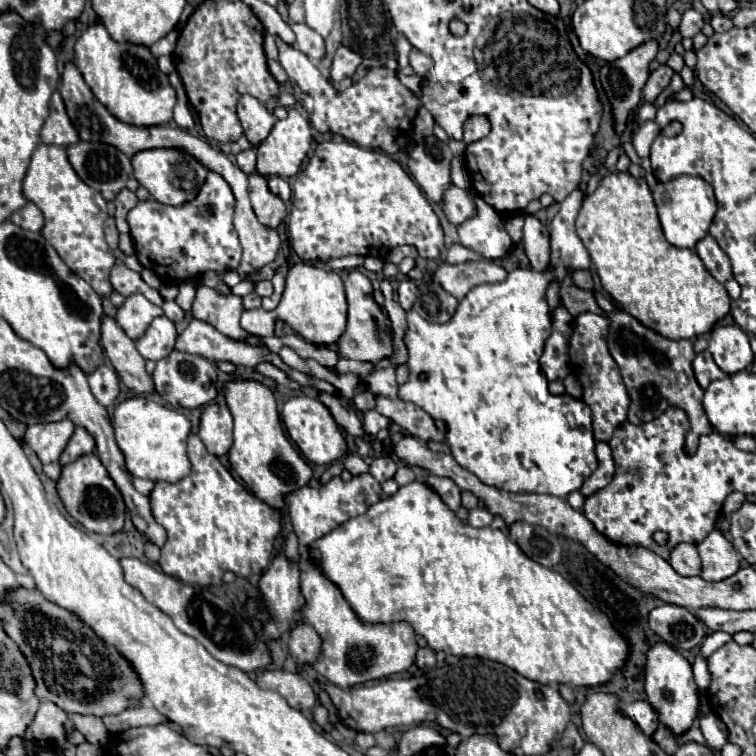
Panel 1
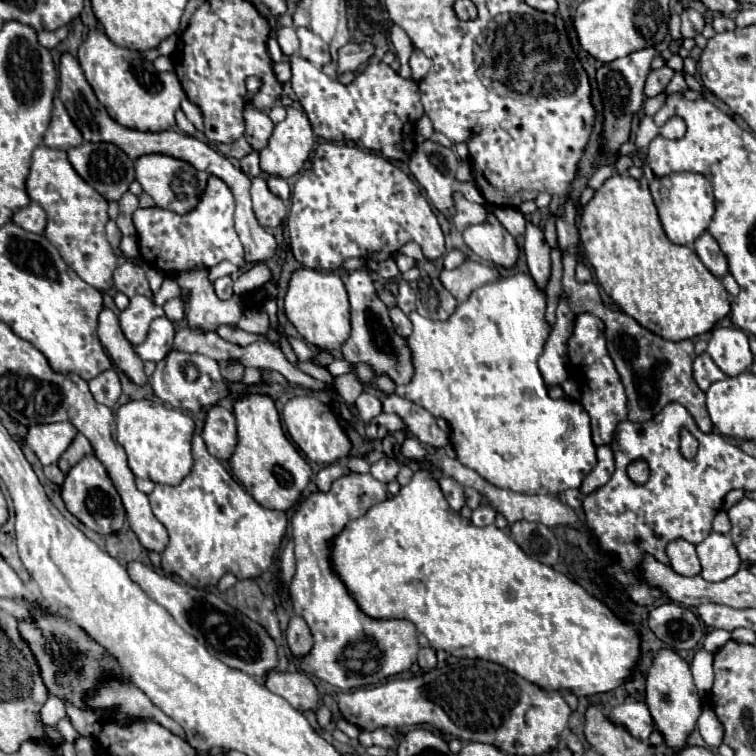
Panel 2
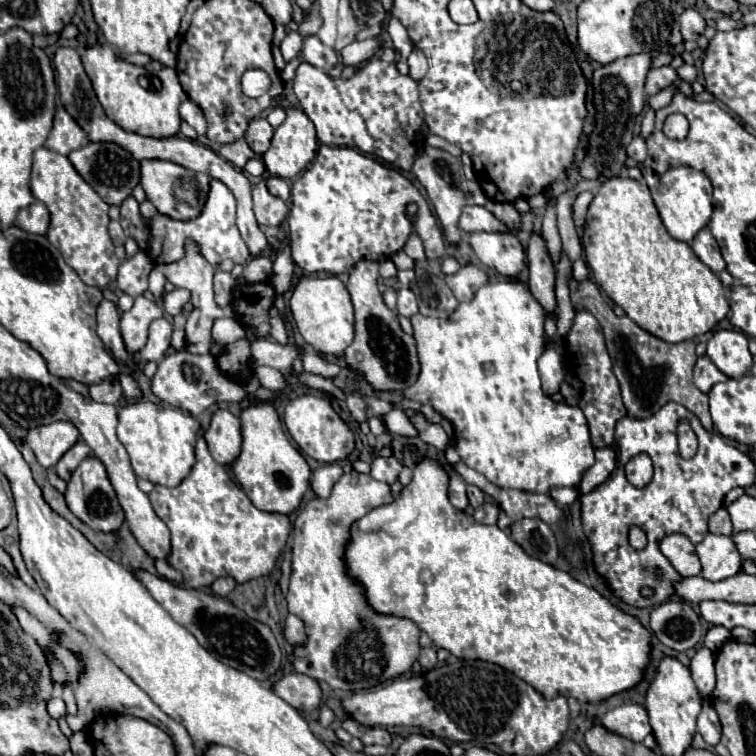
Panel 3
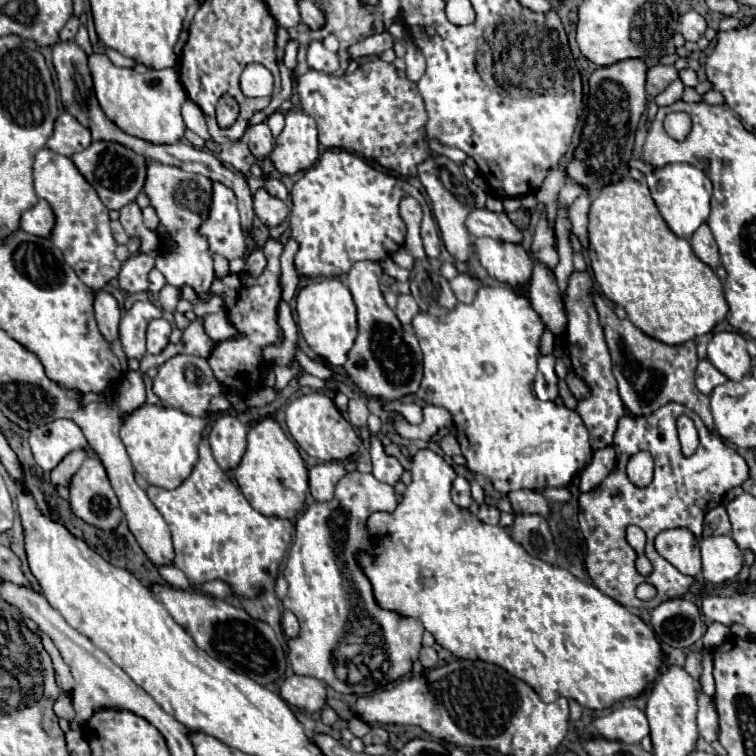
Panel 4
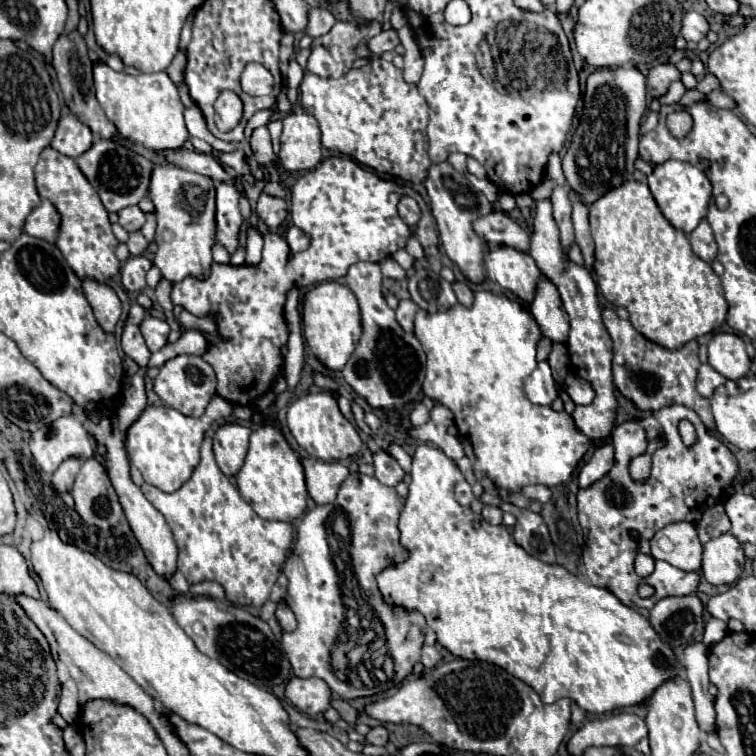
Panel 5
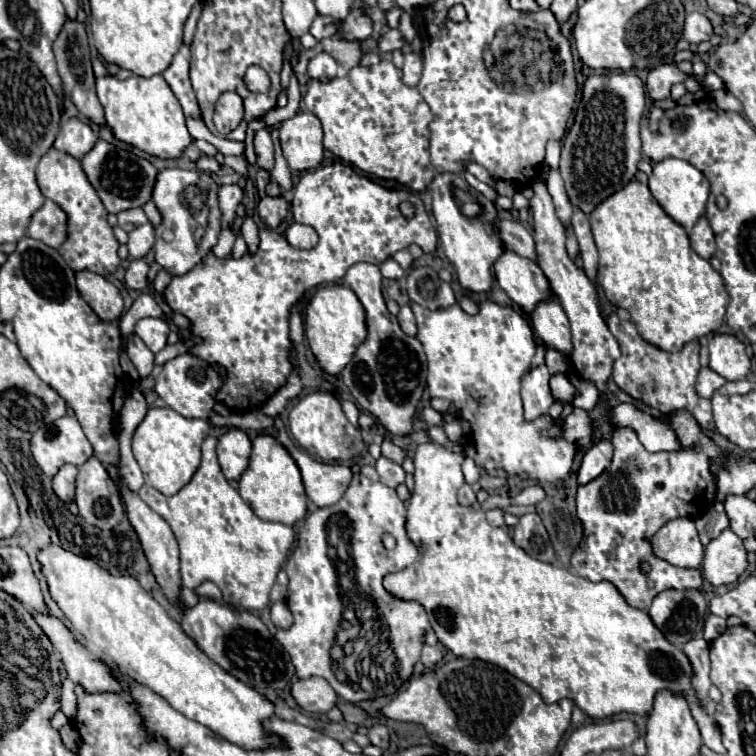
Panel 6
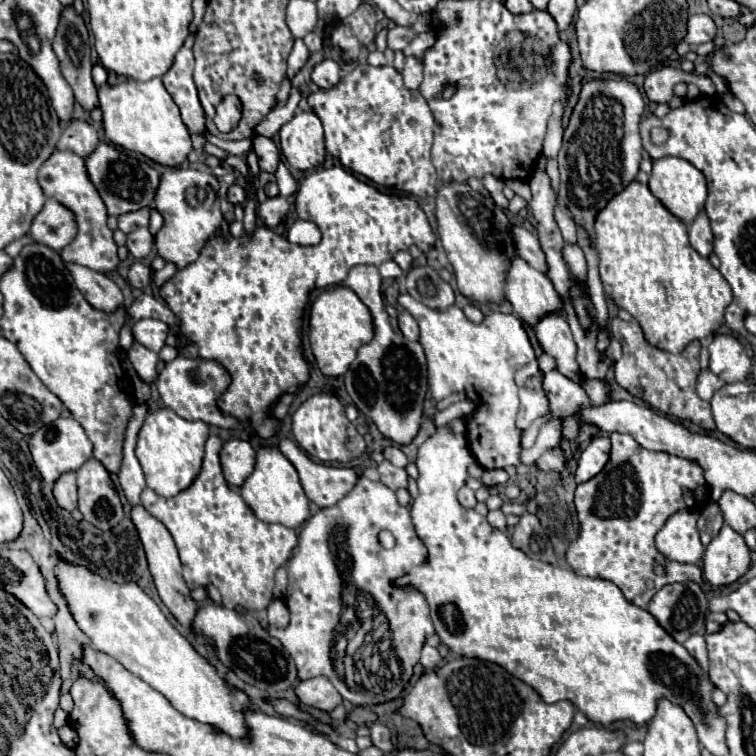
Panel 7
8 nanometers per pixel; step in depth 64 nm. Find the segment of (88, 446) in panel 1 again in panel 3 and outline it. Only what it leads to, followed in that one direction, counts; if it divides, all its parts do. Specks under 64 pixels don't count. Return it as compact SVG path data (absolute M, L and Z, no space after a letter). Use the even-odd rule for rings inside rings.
M80 440L76 446L72 446L72 448L60 458L58 466L54 466L54 472L56 472L64 482L68 482L72 470L76 470L76 466L78 466L86 456L90 456L90 448L86 446L84 440Z

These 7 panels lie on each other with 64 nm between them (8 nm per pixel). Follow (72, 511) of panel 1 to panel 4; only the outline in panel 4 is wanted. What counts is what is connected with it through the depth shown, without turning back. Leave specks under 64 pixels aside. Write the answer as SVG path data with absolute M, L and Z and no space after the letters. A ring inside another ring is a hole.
M86 458L74 474L70 482L70 506L78 518L100 530L112 530L120 524L122 510L98 458Z

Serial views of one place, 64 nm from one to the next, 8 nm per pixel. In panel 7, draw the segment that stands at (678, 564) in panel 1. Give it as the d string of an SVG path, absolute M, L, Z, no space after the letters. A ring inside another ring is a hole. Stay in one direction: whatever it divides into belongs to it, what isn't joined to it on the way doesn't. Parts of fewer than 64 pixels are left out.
M678 510L672 514L662 530L656 534L658 550L676 562L698 564L704 554L704 546L696 528L698 512L694 510Z

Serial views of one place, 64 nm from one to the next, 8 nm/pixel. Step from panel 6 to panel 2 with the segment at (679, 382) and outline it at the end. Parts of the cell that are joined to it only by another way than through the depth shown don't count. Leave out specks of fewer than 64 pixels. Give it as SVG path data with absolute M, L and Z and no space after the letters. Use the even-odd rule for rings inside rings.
M564 252L562 288L564 288L564 294L568 296L570 310L574 314L590 312L604 322L608 354L614 360L620 380L626 388L628 420L646 422L646 420L654 418L668 402L678 402L694 416L694 420L702 432L712 432L712 422L710 422L710 416L706 410L706 394L698 388L692 377L692 365L696 358L694 342L692 340L682 340L682 342L664 340L664 338L652 334L650 330L642 328L634 318L626 316L624 312L614 312L614 310L606 308L594 282L578 282L574 278L576 264L578 264L578 256L572 252Z

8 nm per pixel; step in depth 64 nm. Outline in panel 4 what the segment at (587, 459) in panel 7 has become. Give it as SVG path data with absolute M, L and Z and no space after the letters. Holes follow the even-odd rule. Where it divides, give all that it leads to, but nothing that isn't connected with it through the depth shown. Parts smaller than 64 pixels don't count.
M612 446L596 450L588 466L584 466L584 470L580 472L580 490L590 492L594 486L598 486L612 472L614 464L616 464L616 452Z

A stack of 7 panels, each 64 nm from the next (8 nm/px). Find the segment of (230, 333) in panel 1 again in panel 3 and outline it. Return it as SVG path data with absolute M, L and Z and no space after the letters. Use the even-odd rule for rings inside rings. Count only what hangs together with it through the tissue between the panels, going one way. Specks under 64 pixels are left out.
M186 242L184 244L184 258L180 258L180 262L170 262L168 266L156 266L170 284L174 284L176 288L186 288L190 290L192 294L192 304L194 304L194 310L188 314L188 322L186 322L186 346L184 350L186 352L192 352L192 354L208 354L210 347L213 345L211 338L212 322L214 318L236 318L232 306L226 306L226 308L220 308L216 306L214 302L214 288L212 288L212 276L214 276L214 266L208 264L208 260L200 254L196 242Z

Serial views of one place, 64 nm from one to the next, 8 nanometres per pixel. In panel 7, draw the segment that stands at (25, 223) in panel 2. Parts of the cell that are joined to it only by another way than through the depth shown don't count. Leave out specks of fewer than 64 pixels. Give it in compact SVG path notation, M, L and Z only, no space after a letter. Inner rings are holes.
M52 198L46 200L42 212L34 218L30 228L30 236L52 250L62 250L74 240L76 234L78 224L74 212Z

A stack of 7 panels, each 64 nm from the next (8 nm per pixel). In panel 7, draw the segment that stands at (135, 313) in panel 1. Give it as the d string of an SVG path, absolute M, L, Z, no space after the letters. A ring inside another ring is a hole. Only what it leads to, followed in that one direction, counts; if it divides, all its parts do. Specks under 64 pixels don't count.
M134 342L132 348L128 350L128 358L130 358L134 370L138 372L138 376L144 382L156 382L156 378L158 378L158 370L156 370L158 354L156 352L152 352L152 350L144 348L142 344Z

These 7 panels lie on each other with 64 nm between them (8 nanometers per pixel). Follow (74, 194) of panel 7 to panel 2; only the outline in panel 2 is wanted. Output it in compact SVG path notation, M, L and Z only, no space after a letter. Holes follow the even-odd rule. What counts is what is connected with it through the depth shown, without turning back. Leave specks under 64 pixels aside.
M38 146L34 150L26 188L28 196L46 210L48 224L44 236L60 250L64 262L90 286L110 290L114 284L112 274L118 266L118 258L112 252L104 232L108 222L108 202L76 174L66 152L52 150L48 146Z

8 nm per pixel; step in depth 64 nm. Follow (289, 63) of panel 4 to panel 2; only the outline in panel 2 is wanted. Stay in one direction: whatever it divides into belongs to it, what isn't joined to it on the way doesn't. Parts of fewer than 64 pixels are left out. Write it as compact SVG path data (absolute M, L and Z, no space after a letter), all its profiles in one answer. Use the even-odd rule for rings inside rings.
M280 26L280 30L278 30L278 44L280 44L284 56L294 56L298 52L298 48L300 48L300 42L296 38L296 30Z

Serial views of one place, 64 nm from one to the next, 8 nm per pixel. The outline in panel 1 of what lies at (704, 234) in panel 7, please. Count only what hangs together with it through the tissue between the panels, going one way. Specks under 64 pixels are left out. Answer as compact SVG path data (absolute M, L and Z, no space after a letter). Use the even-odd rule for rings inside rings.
M708 234L704 236L698 244L696 244L696 252L702 258L706 270L720 282L724 284L726 280L732 278L732 266L728 256L722 252L722 248L718 246L718 242Z

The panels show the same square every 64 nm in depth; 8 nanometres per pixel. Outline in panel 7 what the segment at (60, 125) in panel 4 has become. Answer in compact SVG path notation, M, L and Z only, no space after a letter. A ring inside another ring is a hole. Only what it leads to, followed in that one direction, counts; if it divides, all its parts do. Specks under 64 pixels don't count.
M72 120L62 132L58 140L58 148L70 150L82 158L88 158L98 146L98 142L100 140L98 140L98 132L94 126L90 126L84 120Z

